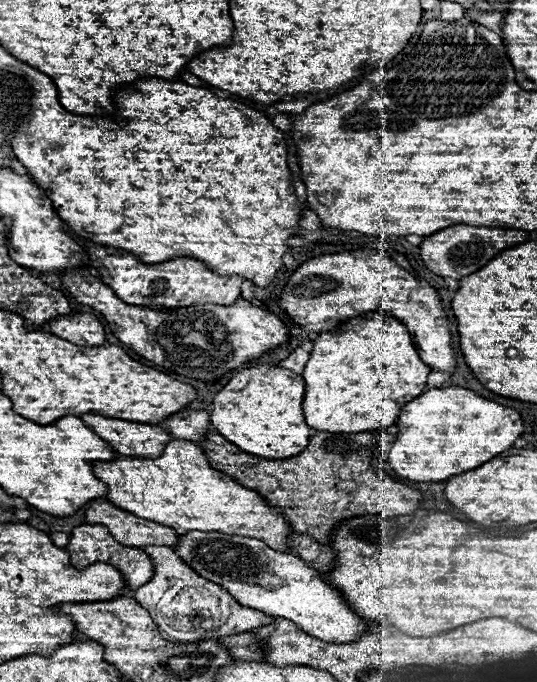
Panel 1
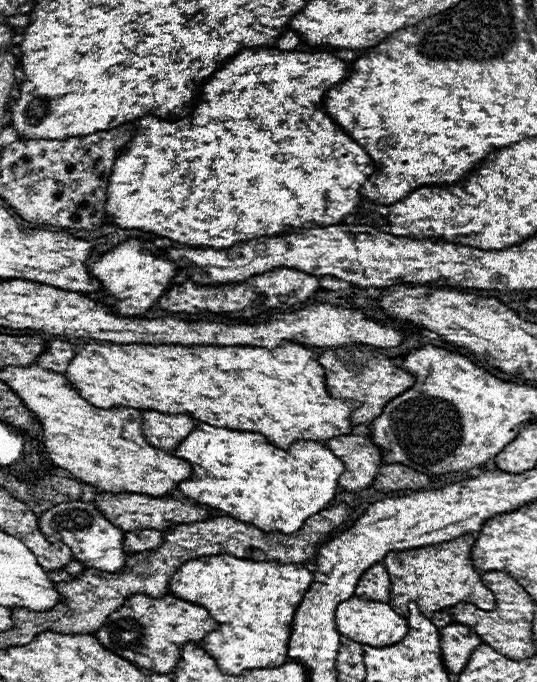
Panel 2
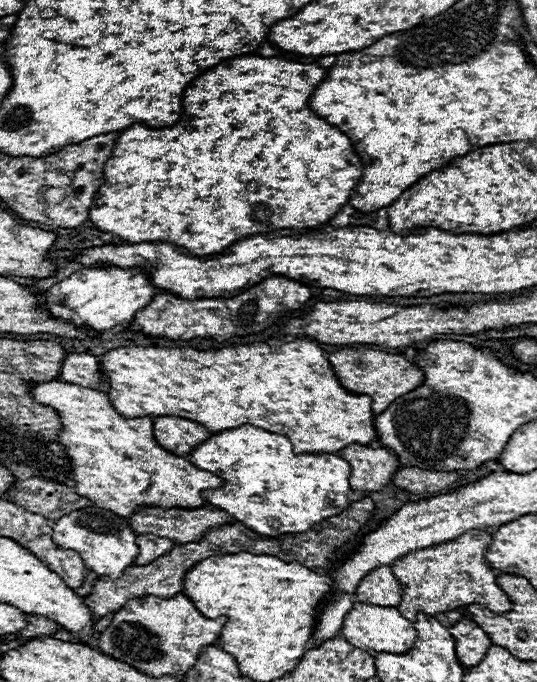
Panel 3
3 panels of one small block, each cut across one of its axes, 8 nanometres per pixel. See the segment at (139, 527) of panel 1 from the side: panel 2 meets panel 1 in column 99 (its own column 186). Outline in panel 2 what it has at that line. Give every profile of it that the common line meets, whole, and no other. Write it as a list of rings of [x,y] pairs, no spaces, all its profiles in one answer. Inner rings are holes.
[[[96,492],[94,494],[94,504],[106,516],[106,520],[110,520],[116,528],[120,528],[124,532],[132,532],[132,530],[138,530],[138,528],[154,528],[154,530],[164,532],[164,530],[168,530],[168,528],[172,528],[176,524],[200,522],[200,520],[208,518],[208,512],[204,508],[200,508],[200,506],[190,506],[190,504],[180,502],[180,500],[154,498],[154,496],[146,496],[146,494]]]

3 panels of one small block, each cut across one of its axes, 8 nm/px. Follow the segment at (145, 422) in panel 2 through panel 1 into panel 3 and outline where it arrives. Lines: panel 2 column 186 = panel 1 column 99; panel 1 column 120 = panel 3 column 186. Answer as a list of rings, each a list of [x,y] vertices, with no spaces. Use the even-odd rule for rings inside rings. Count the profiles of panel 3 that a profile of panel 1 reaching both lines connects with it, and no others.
[[[174,416],[154,418],[154,438],[160,442],[160,446],[178,456],[188,456],[190,450],[206,442],[206,438],[210,436],[212,436],[210,430],[192,420]]]

